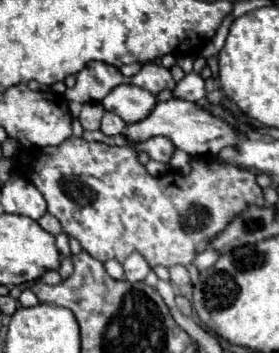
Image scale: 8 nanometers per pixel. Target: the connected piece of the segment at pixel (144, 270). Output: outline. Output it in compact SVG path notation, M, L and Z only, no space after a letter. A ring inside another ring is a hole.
M132 253L132 257L128 257L122 265L124 265L126 281L130 281L130 283L144 281L150 271L150 265L144 261L144 257L140 257L140 253Z

